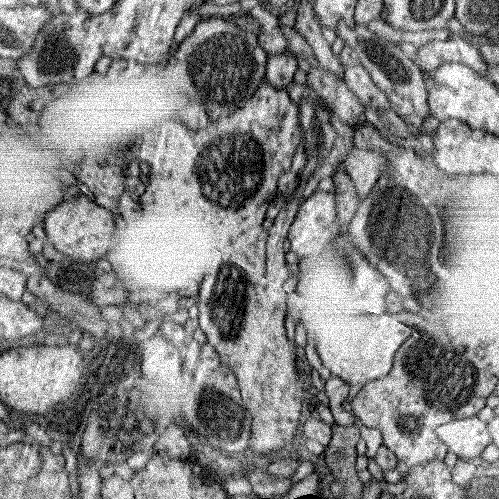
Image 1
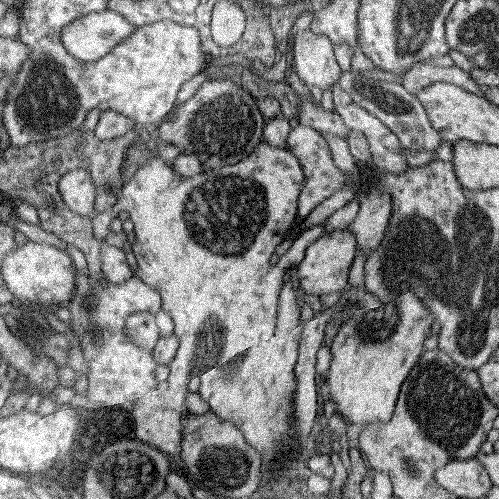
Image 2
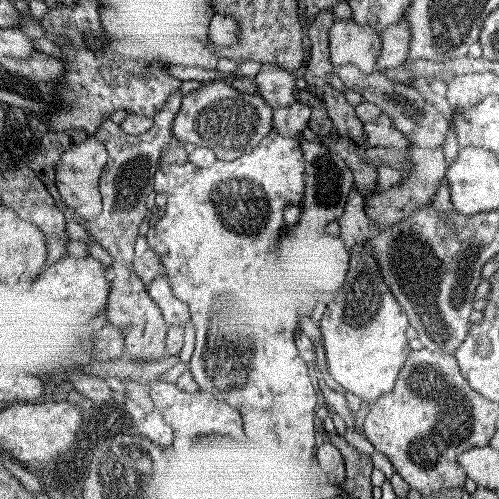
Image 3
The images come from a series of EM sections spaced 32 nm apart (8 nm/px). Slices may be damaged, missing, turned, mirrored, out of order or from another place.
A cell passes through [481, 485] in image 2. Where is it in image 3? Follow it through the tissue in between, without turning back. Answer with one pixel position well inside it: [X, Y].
[490, 469]

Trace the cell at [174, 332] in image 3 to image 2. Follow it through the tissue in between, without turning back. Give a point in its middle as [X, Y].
[166, 350]

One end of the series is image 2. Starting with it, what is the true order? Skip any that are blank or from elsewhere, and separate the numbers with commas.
2, 1, 3

